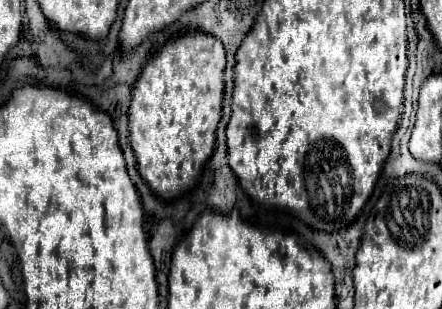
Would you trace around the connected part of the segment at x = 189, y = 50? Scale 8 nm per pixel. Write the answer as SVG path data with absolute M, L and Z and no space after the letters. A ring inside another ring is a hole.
M187 31L175 41L165 43L161 49L151 53L139 79L133 85L129 103L129 141L137 157L137 169L149 183L151 191L163 199L177 197L195 185L201 167L211 157L215 147L215 131L221 119L223 101L223 71L225 71L225 49L219 39L201 35L201 31Z

